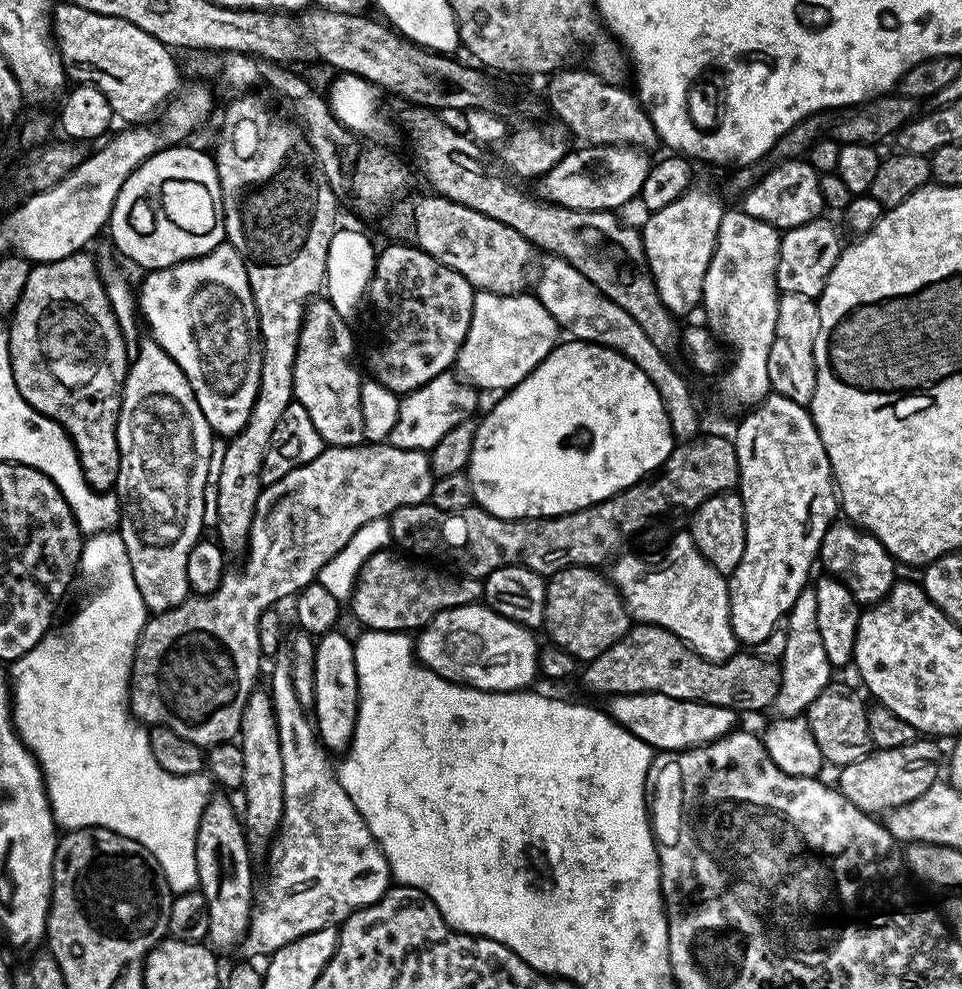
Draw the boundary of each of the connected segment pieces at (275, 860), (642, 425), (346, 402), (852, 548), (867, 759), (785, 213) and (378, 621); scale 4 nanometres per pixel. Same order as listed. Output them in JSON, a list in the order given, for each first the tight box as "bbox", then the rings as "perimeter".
[{"bbox":[242,650,392,958],"perimeter":[[[281,650],[276,653],[274,663],[276,665],[272,668],[270,695],[278,726],[278,746],[282,746],[284,809],[280,831],[266,853],[268,885],[261,892],[259,889],[255,893],[251,920],[242,941],[242,951],[245,952],[243,955],[248,958],[267,958],[282,946],[314,930],[339,925],[351,912],[357,912],[360,908],[378,902],[378,898],[388,893],[392,880],[392,871],[388,868],[388,860],[383,850],[370,834],[354,802],[350,802],[350,794],[342,790],[334,760],[332,764],[333,757],[321,742],[320,734],[309,713],[302,706],[302,702],[298,702],[298,694],[294,694],[291,655]]]},{"bbox":[466,338,674,520],"perimeter":[[[568,338],[557,343],[552,353],[525,380],[518,382],[518,386],[507,389],[497,400],[500,401],[484,417],[482,417],[483,415],[479,417],[474,446],[470,450],[470,462],[466,471],[472,483],[476,504],[498,518],[537,520],[539,516],[561,516],[577,512],[586,506],[594,506],[598,502],[634,486],[639,480],[651,476],[661,464],[666,462],[666,458],[674,447],[672,427],[654,382],[650,382],[648,375],[642,370],[638,370],[638,366],[634,366],[634,362],[630,362],[630,358],[626,358],[621,352],[615,352],[612,348],[604,348],[601,344],[591,344],[575,338]]]},{"bbox":[292,298,365,448],"perimeter":[[[316,298],[304,311],[298,336],[298,354],[294,358],[292,395],[295,403],[306,406],[310,422],[322,434],[329,448],[352,448],[365,443],[362,426],[362,375],[352,361],[356,340],[349,321],[326,298]]]},{"bbox":[818,518,898,606],"perimeter":[[[844,518],[837,519],[826,530],[826,538],[822,538],[818,560],[821,565],[824,563],[828,567],[825,569],[831,575],[847,586],[850,594],[854,594],[854,598],[862,606],[871,606],[886,598],[886,594],[898,579],[897,561],[893,560],[886,546],[882,546],[882,542],[874,538],[874,534]]]},{"bbox":[838,738,942,814],"perimeter":[[[917,738],[914,742],[910,742],[910,746],[898,746],[894,750],[878,748],[869,752],[867,756],[858,758],[858,762],[843,765],[839,769],[838,787],[840,793],[854,806],[858,806],[858,810],[869,814],[887,814],[894,811],[898,806],[906,806],[906,802],[914,802],[914,798],[926,794],[926,790],[930,790],[930,786],[937,783],[939,776],[936,775],[939,772],[941,775],[942,760],[940,764],[940,748],[936,744],[939,743],[928,738]]]},{"bbox":[742,159,825,230],"perimeter":[[[807,159],[781,160],[773,163],[771,167],[742,197],[742,210],[750,214],[750,218],[758,218],[770,226],[787,230],[817,219],[825,211],[820,189],[821,173],[817,172]]]},{"bbox":[350,550,484,632],"perimeter":[[[385,550],[373,554],[360,567],[360,573],[356,576],[356,585],[352,587],[350,607],[356,615],[357,622],[365,624],[363,626],[365,629],[374,632],[419,630],[428,625],[438,614],[442,614],[442,610],[477,603],[484,595],[483,579],[459,576],[391,551]]]}]

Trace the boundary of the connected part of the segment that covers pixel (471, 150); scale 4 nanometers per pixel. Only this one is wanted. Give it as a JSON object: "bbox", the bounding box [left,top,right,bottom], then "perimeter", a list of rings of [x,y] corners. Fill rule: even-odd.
{"bbox":[404,106,681,354],"perimeter":[[[419,106],[406,108],[404,128],[408,131],[412,152],[416,155],[416,160],[420,163],[420,168],[424,171],[429,186],[432,187],[429,189],[435,195],[450,198],[462,206],[470,206],[470,210],[478,210],[478,214],[486,214],[486,218],[494,218],[494,222],[502,222],[506,226],[510,226],[510,230],[518,230],[518,234],[522,234],[522,238],[526,238],[532,243],[533,249],[540,251],[541,248],[544,254],[559,256],[566,262],[570,262],[570,266],[574,266],[574,270],[578,270],[578,274],[586,274],[586,278],[590,278],[590,282],[594,282],[594,286],[598,286],[598,290],[602,290],[602,294],[606,294],[606,298],[610,298],[610,302],[618,302],[618,306],[622,306],[622,310],[626,310],[626,314],[630,314],[630,318],[634,318],[634,322],[638,322],[638,326],[642,326],[646,338],[650,338],[650,342],[654,342],[654,346],[658,346],[658,350],[672,354],[672,351],[677,351],[680,348],[681,325],[676,325],[679,324],[677,317],[673,316],[672,311],[658,296],[654,278],[648,269],[648,259],[644,253],[644,238],[639,227],[631,228],[630,225],[623,224],[615,211],[587,212],[586,210],[567,209],[566,206],[550,204],[539,195],[531,196],[526,189],[516,185],[519,183],[515,179],[491,172],[480,161],[481,145],[463,131],[455,132],[440,117],[443,115],[437,114],[431,108]]]}

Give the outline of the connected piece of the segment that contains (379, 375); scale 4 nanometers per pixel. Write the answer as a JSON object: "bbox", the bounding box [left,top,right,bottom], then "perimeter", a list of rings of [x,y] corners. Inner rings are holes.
{"bbox":[366,242,477,394],"perimeter":[[[404,242],[389,244],[389,248],[379,249],[372,281],[368,284],[366,293],[367,303],[372,303],[372,312],[380,327],[380,341],[369,354],[368,364],[372,367],[371,375],[382,382],[382,386],[397,394],[407,394],[426,386],[426,382],[438,378],[455,365],[462,350],[462,342],[466,342],[466,330],[470,330],[477,289],[466,282],[462,274],[450,270],[450,266],[442,266],[442,262],[430,258],[430,254],[426,254],[421,248]]]}

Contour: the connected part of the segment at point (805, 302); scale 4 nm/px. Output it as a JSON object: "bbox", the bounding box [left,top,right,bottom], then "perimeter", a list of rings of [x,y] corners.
{"bbox":[770,294,819,405],"perimeter":[[[783,294],[778,302],[778,330],[774,330],[774,346],[770,346],[770,389],[790,402],[811,405],[814,398],[816,367],[814,342],[818,339],[819,303],[806,294]]]}

